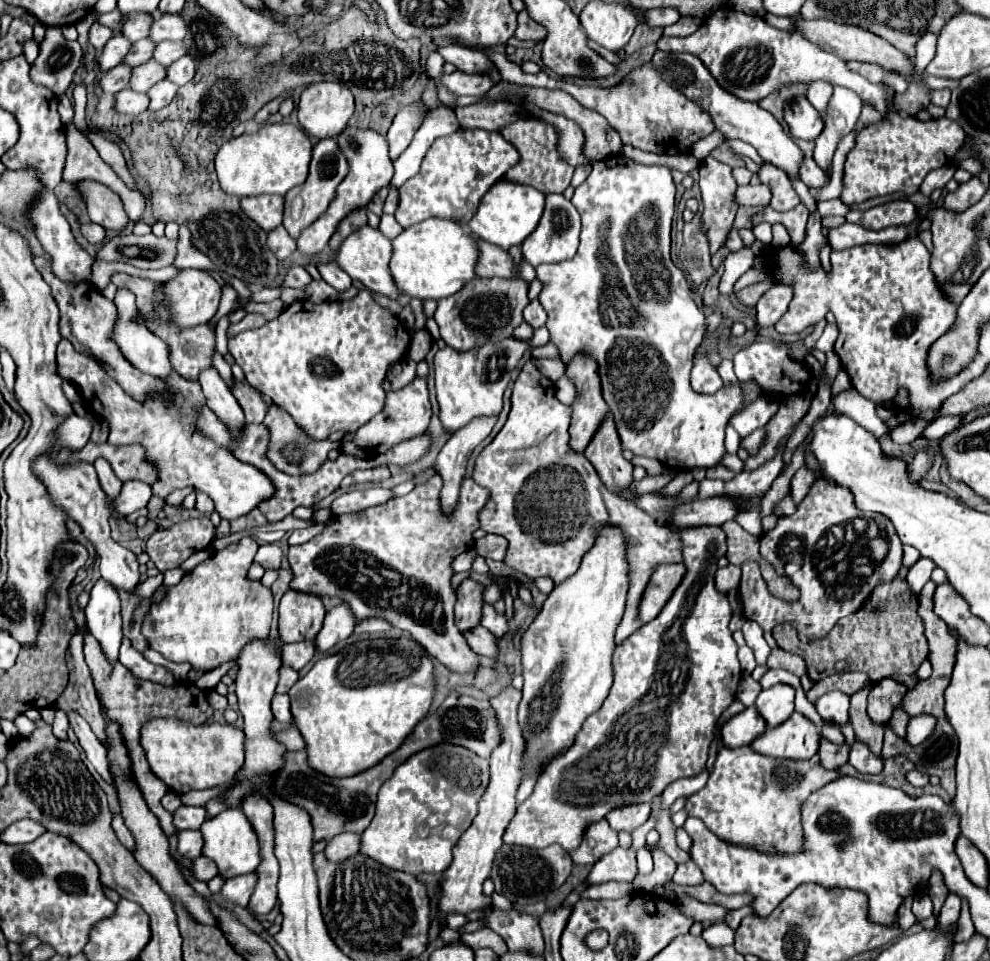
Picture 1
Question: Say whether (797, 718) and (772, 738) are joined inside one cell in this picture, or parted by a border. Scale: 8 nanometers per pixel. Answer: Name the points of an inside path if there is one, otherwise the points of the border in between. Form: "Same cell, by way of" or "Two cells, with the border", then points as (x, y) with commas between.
Same cell, by way of (797, 729)

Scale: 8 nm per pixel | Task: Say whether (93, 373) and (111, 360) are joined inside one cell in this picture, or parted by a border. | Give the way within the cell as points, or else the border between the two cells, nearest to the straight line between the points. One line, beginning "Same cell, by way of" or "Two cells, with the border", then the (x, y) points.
Two cells, with the border (62, 339), (70, 341), (75, 351), (95, 358), (103, 366), (107, 375), (113, 381), (116, 381), (127, 395), (130, 395), (139, 403), (146, 403)

